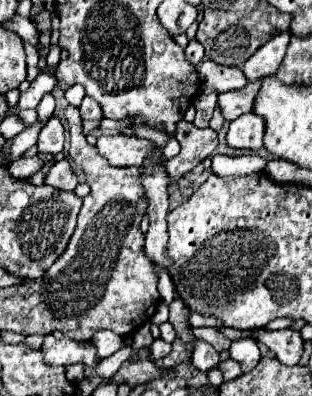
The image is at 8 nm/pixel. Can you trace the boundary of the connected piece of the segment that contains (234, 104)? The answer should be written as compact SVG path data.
M261 80L257 82L249 82L245 88L241 90L231 90L231 92L223 92L219 94L219 108L221 114L227 122L233 122L235 118L251 112L253 108L253 96L257 94L257 84L261 84Z

